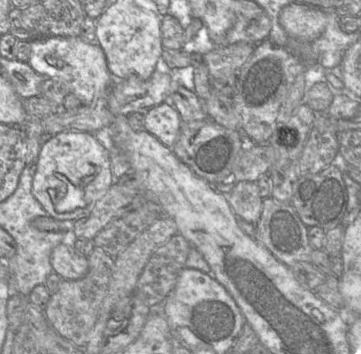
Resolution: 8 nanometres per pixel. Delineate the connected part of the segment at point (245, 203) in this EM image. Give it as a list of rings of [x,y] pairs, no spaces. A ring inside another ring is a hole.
[[[239,182],[226,195],[230,207],[239,219],[256,225],[261,217],[263,198],[257,182]]]

